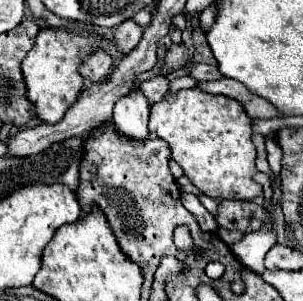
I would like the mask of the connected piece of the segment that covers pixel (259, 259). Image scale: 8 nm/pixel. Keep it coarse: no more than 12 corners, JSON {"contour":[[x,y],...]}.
{"contour":[[272,227],[248,233],[232,245],[234,255],[252,271],[264,271],[264,257],[276,243]]}

